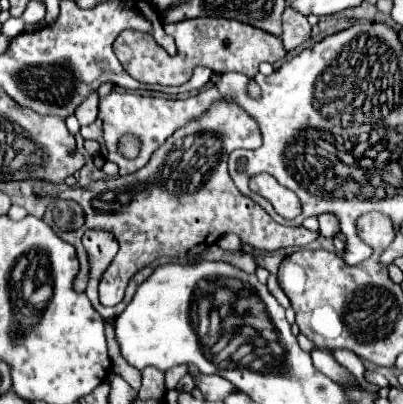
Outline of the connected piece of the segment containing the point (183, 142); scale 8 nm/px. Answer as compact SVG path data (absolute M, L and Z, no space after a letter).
M222 98L222 100L212 102L210 108L202 116L198 116L198 118L186 122L182 128L178 128L152 154L150 162L140 172L134 172L128 176L118 176L118 178L98 180L98 182L92 182L88 188L84 188L84 214L86 214L84 226L78 230L72 230L72 232L60 232L56 226L52 226L52 228L58 236L62 236L74 248L84 248L82 234L90 228L108 230L118 238L120 252L100 282L100 302L104 306L116 306L124 298L128 280L138 270L142 270L144 266L148 266L150 262L154 262L160 256L184 258L184 256L192 254L202 242L206 242L206 238L208 238L208 246L212 246L220 236L232 232L232 234L240 236L242 242L250 244L252 248L260 248L260 250L268 250L268 252L278 250L278 248L288 248L288 246L306 246L318 238L320 232L310 232L302 226L288 228L288 226L274 222L262 206L258 206L252 198L244 196L234 186L234 182L228 174L230 152L240 146L260 146L260 142L262 142L262 136L260 136L260 128L256 124L256 120L244 108L240 108L234 100Z

